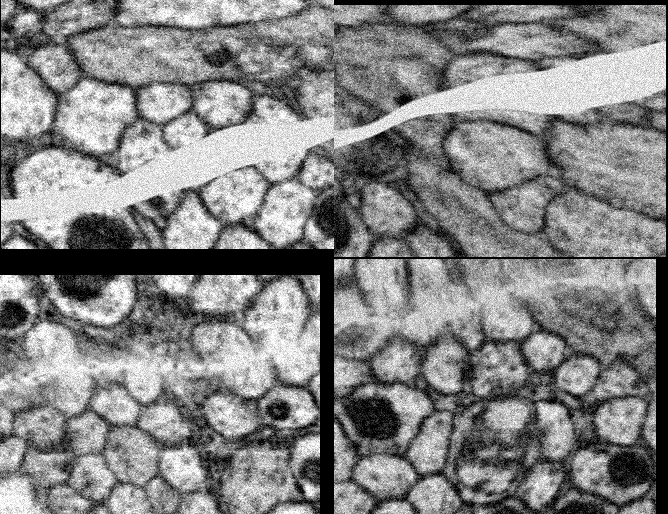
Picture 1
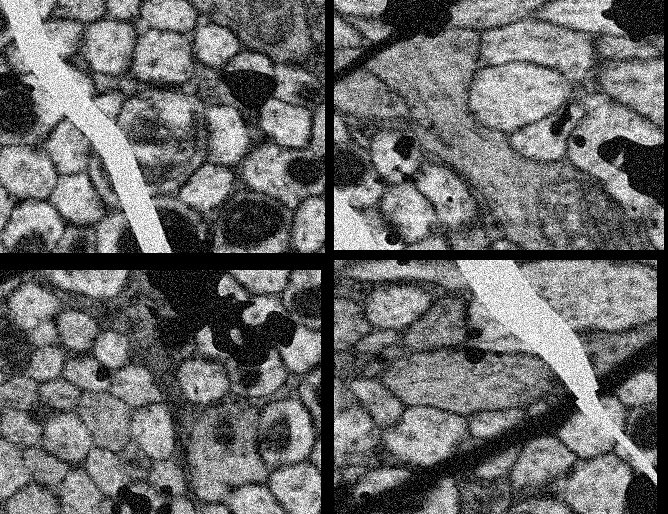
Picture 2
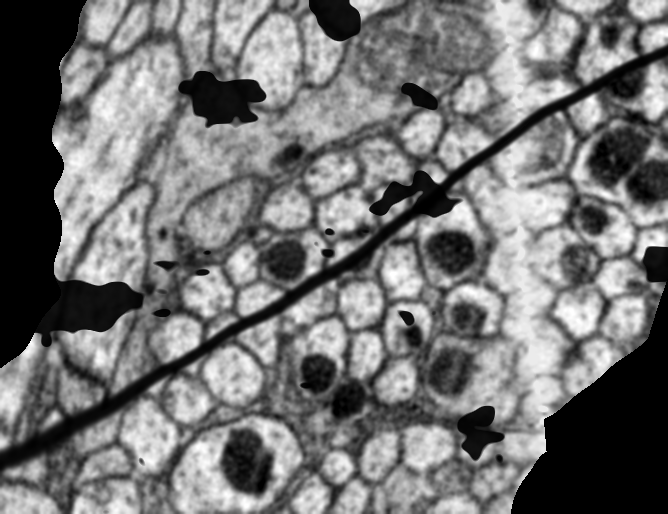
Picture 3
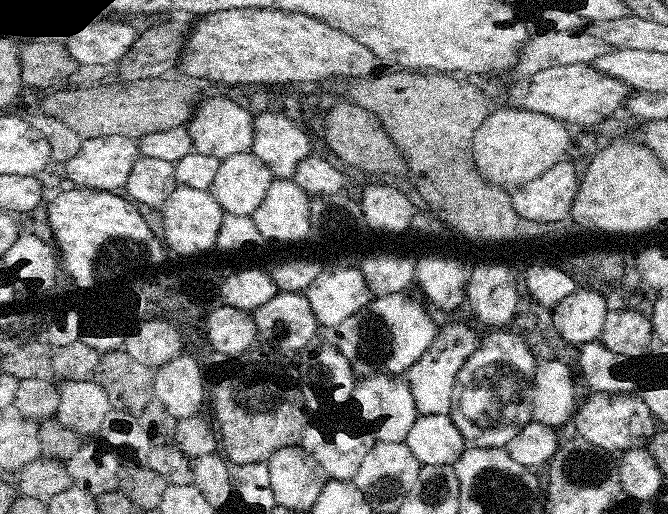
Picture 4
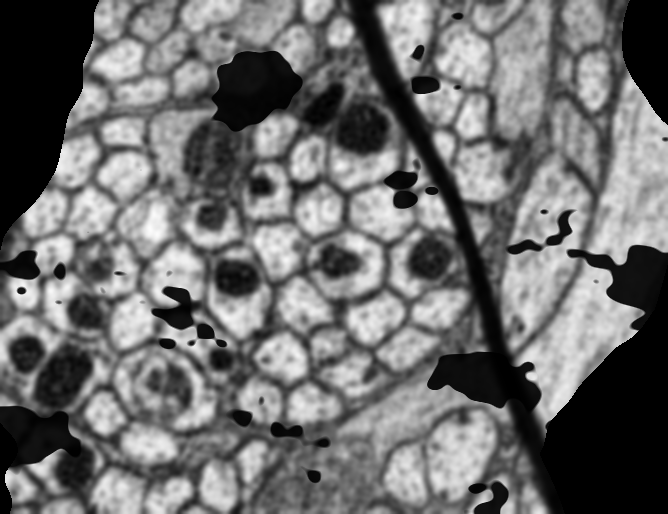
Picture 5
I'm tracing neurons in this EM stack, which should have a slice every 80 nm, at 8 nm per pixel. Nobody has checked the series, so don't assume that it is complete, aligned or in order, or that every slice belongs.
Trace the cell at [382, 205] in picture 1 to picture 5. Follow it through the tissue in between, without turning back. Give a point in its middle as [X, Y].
[439, 310]

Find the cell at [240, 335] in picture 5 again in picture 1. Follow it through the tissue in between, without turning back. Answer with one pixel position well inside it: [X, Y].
[380, 416]

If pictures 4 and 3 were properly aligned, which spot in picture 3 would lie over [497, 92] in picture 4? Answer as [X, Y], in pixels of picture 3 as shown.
[217, 63]

